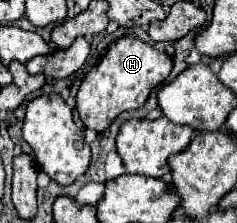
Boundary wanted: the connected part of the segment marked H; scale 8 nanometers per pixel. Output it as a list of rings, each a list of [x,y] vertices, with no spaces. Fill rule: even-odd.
[[[124,35],[116,39],[108,47],[98,67],[94,67],[84,77],[78,89],[76,109],[80,113],[84,127],[102,133],[120,113],[128,109],[140,109],[146,103],[150,91],[168,79],[170,71],[172,71],[172,59],[164,51],[140,41],[134,35]]]

